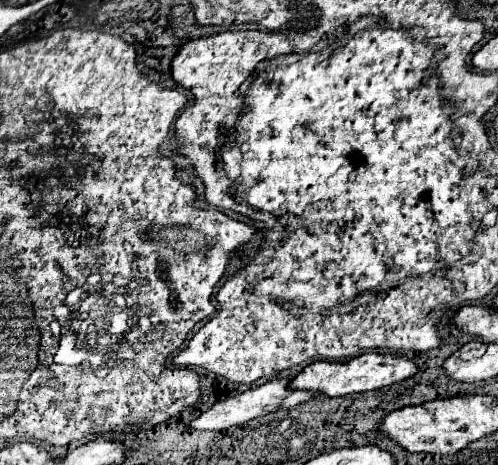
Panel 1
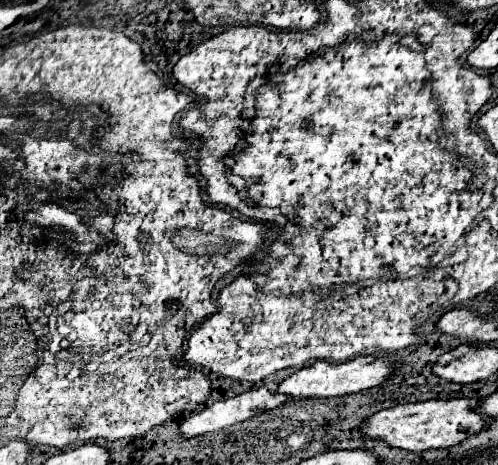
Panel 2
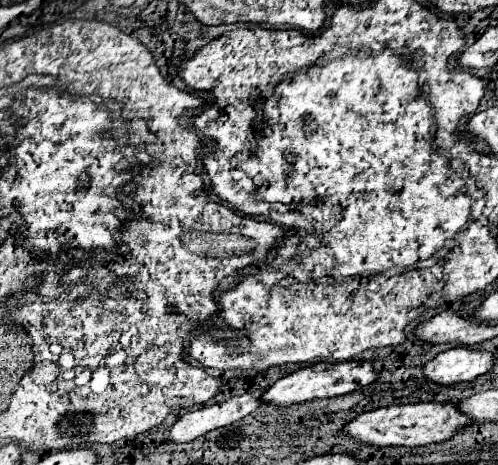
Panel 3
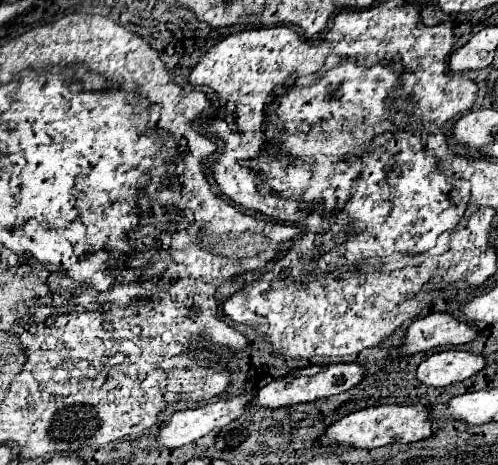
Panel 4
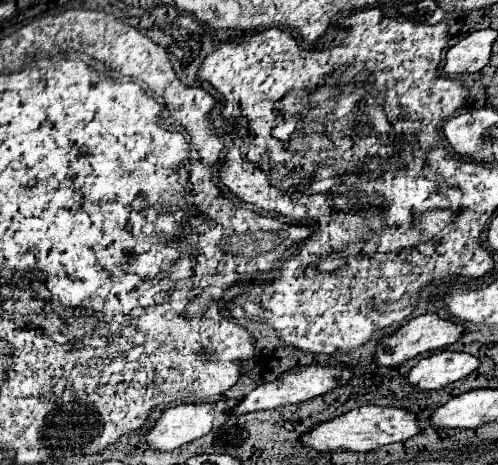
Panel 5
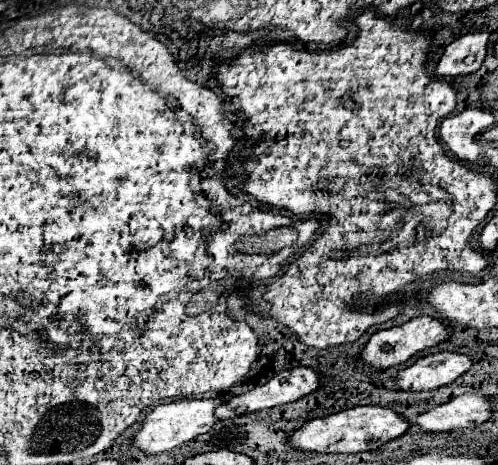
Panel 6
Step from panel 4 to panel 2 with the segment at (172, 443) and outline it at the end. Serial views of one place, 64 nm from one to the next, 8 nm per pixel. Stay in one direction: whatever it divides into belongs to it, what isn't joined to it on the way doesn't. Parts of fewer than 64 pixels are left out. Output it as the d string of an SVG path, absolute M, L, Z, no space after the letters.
M270 382L260 388L248 390L240 396L234 396L234 398L228 398L222 402L214 402L206 410L186 418L180 424L180 434L190 438L196 434L222 430L222 428L228 428L236 422L244 422L246 418L256 416L264 410L278 408L290 400L292 400L290 396L278 392L278 382Z

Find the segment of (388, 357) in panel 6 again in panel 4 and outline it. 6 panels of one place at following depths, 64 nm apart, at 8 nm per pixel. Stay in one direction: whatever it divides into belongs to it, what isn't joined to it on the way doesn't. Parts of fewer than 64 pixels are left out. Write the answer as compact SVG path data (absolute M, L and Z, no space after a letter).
M434 312L426 318L418 318L406 332L404 344L398 352L410 356L420 350L432 350L436 346L458 346L472 342L478 334L478 328L452 318L446 312Z

